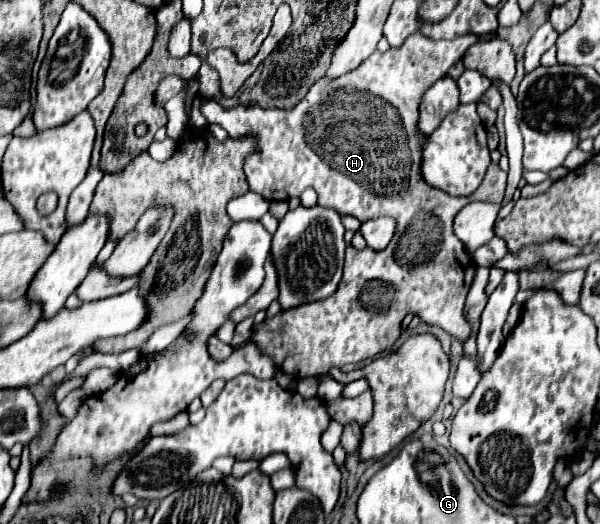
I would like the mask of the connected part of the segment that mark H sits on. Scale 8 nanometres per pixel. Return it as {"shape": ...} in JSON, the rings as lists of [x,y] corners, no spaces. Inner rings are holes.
{"shape":[[[414,33],[402,43],[402,47],[390,47],[386,53],[374,51],[364,63],[334,81],[320,79],[318,83],[314,83],[314,87],[310,87],[310,91],[298,103],[298,107],[294,107],[294,111],[270,111],[262,107],[224,109],[214,99],[202,101],[200,111],[209,124],[222,125],[230,133],[230,137],[258,137],[258,151],[250,155],[244,163],[244,171],[254,193],[262,195],[268,201],[284,201],[284,193],[286,197],[300,197],[306,187],[312,187],[318,193],[318,205],[332,207],[338,213],[354,215],[360,221],[386,215],[396,219],[396,231],[386,249],[376,251],[372,247],[356,249],[352,245],[347,246],[342,283],[334,295],[312,305],[280,309],[276,317],[268,317],[260,325],[252,327],[250,341],[258,345],[262,353],[270,355],[274,365],[290,377],[316,377],[324,375],[330,367],[344,367],[348,363],[358,363],[374,357],[376,353],[394,345],[402,331],[400,323],[408,313],[422,317],[430,325],[442,327],[446,333],[460,339],[462,343],[470,339],[472,325],[464,315],[464,305],[476,267],[464,243],[458,241],[458,237],[454,235],[452,223],[456,213],[466,203],[502,203],[506,173],[496,163],[492,163],[486,179],[470,197],[452,197],[436,187],[430,187],[420,173],[422,151],[426,147],[428,135],[418,131],[418,105],[422,101],[422,95],[438,79],[442,79],[448,69],[458,59],[462,59],[466,49],[476,41],[476,33],[466,33],[450,41],[434,41],[422,33]],[[368,281],[384,281],[392,285],[390,293],[382,293],[382,297],[378,299],[362,293]]]}

